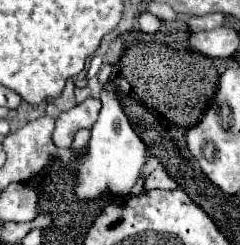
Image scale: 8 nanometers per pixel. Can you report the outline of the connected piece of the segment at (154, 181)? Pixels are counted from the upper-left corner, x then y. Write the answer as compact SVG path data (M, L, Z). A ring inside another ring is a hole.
M157 166L145 180L145 190L153 190L153 188L161 188L161 190L175 190L177 182L167 174L167 170L163 166Z

